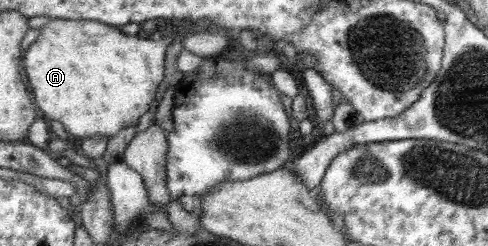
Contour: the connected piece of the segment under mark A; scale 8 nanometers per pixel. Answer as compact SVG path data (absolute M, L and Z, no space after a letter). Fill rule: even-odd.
M51 19L39 28L38 38L26 49L23 73L30 84L30 91L33 91L34 103L42 111L46 122L61 123L70 136L81 140L97 135L110 138L118 131L136 125L138 117L148 111L150 101L154 99L162 81L164 49L164 41L124 35L114 27L108 29L106 24L99 21Z

